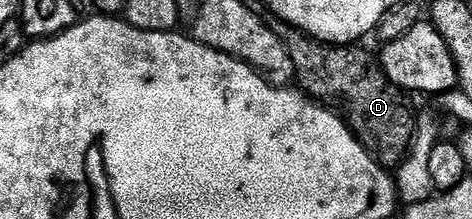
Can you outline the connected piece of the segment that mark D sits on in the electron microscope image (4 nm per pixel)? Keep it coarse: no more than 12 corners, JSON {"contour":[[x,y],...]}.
{"contour":[[276,16],[302,92],[383,169],[416,136],[414,105],[358,43]]}

